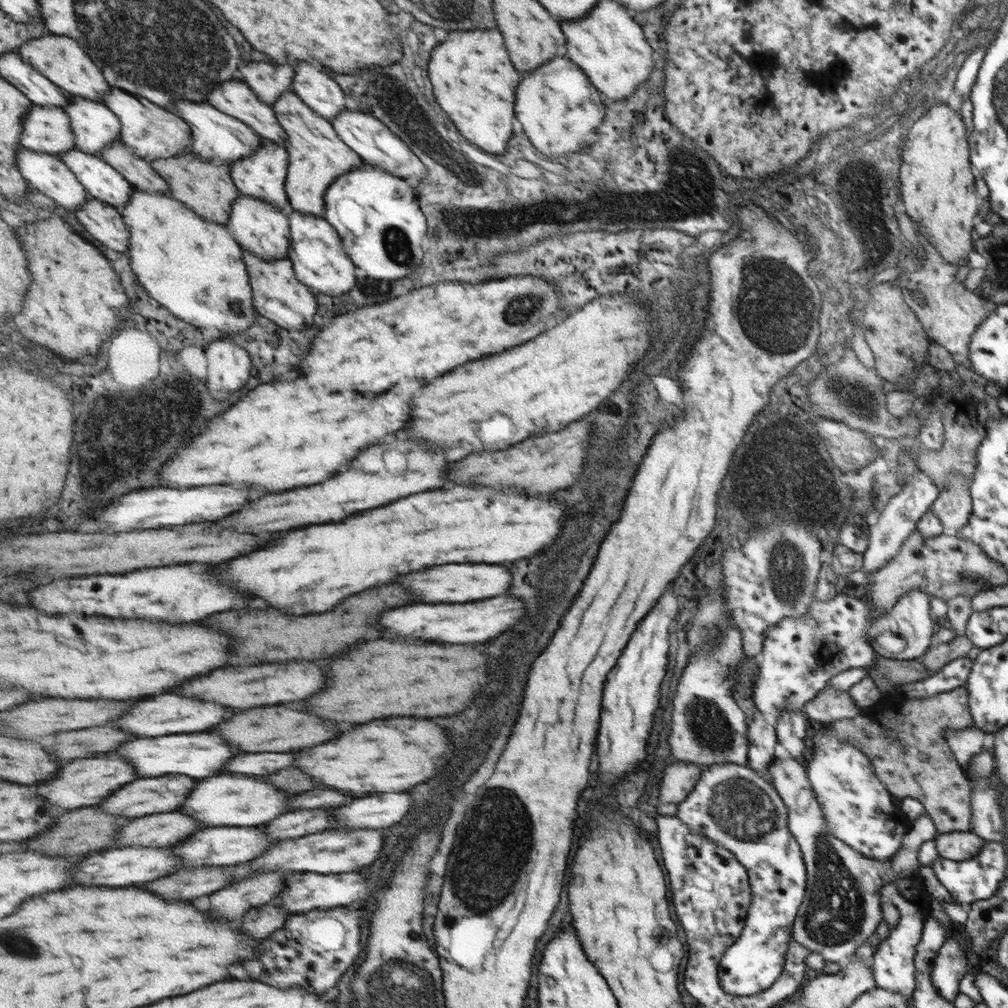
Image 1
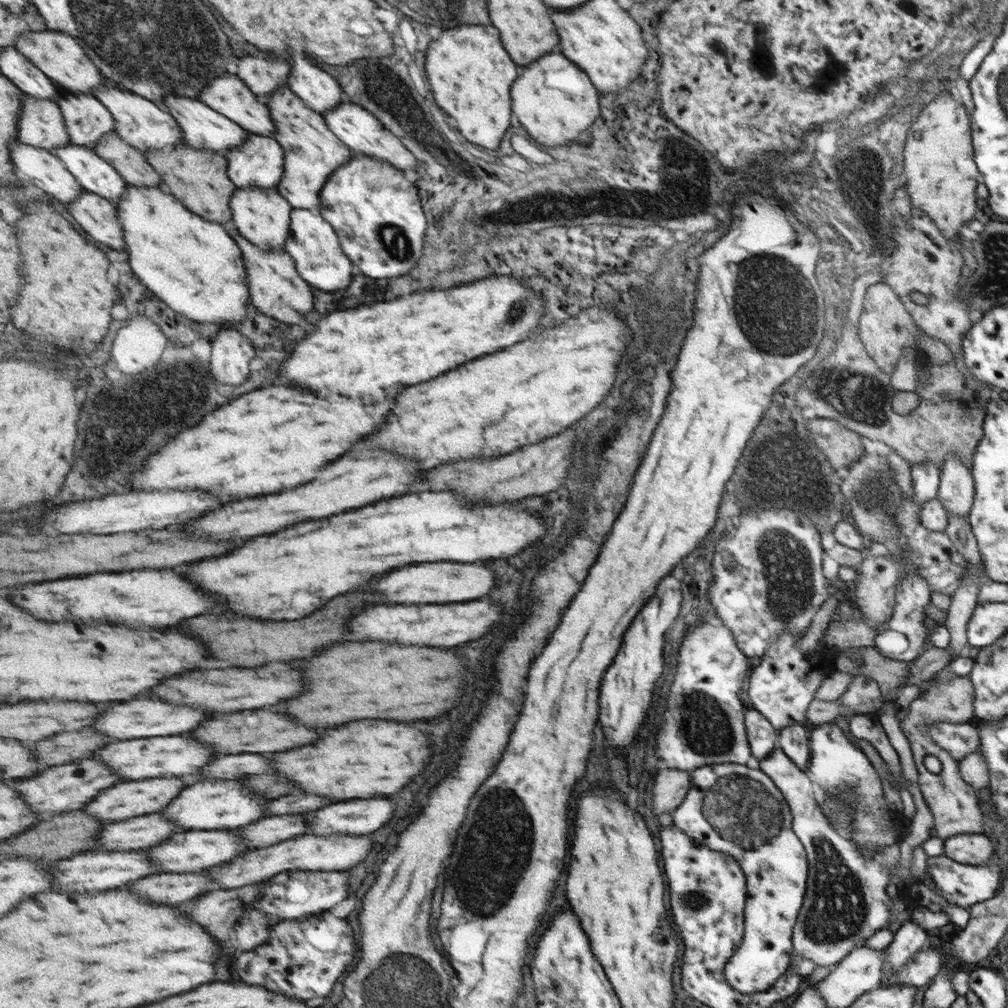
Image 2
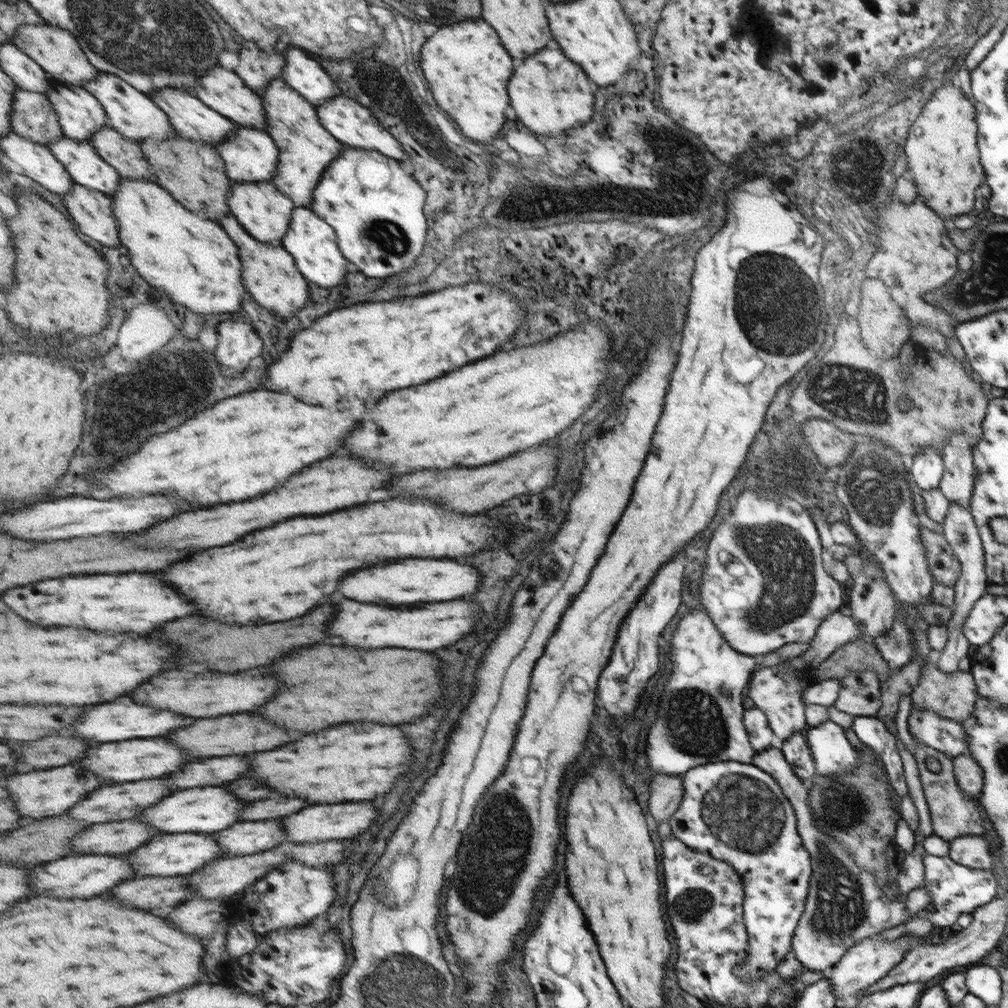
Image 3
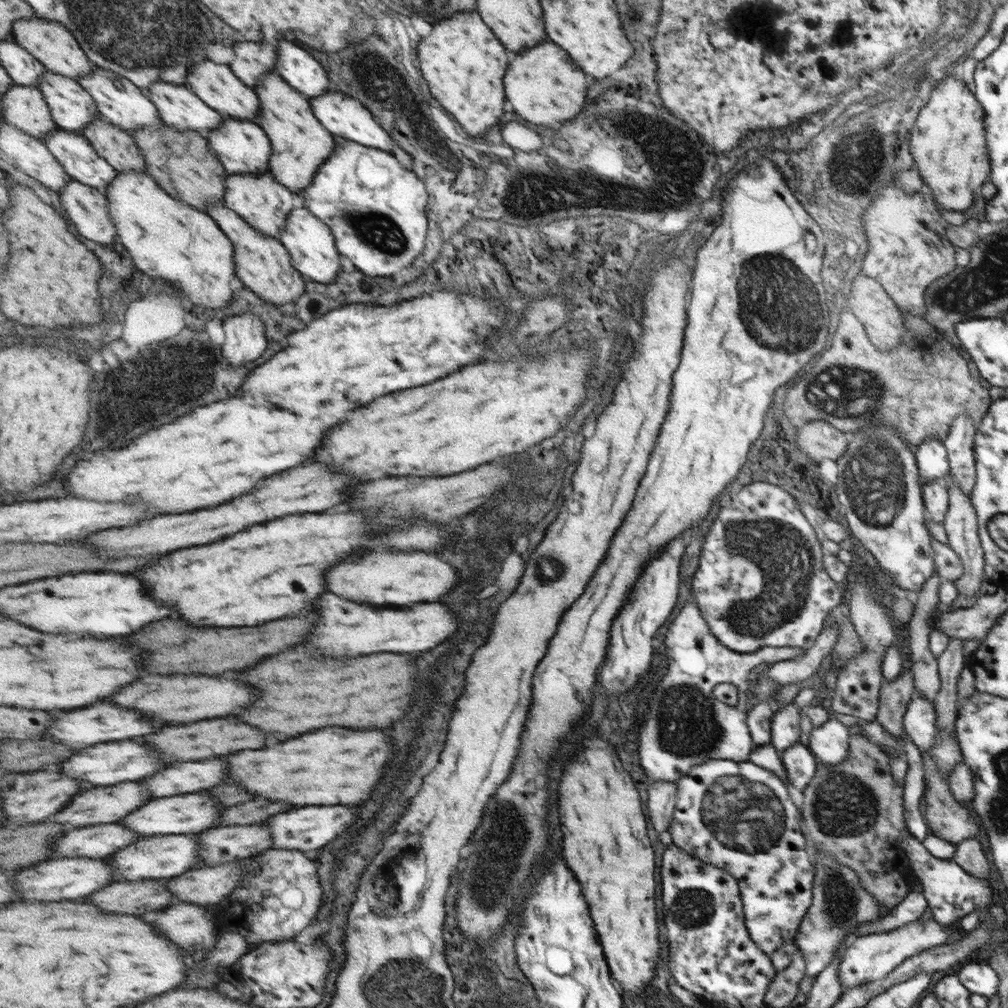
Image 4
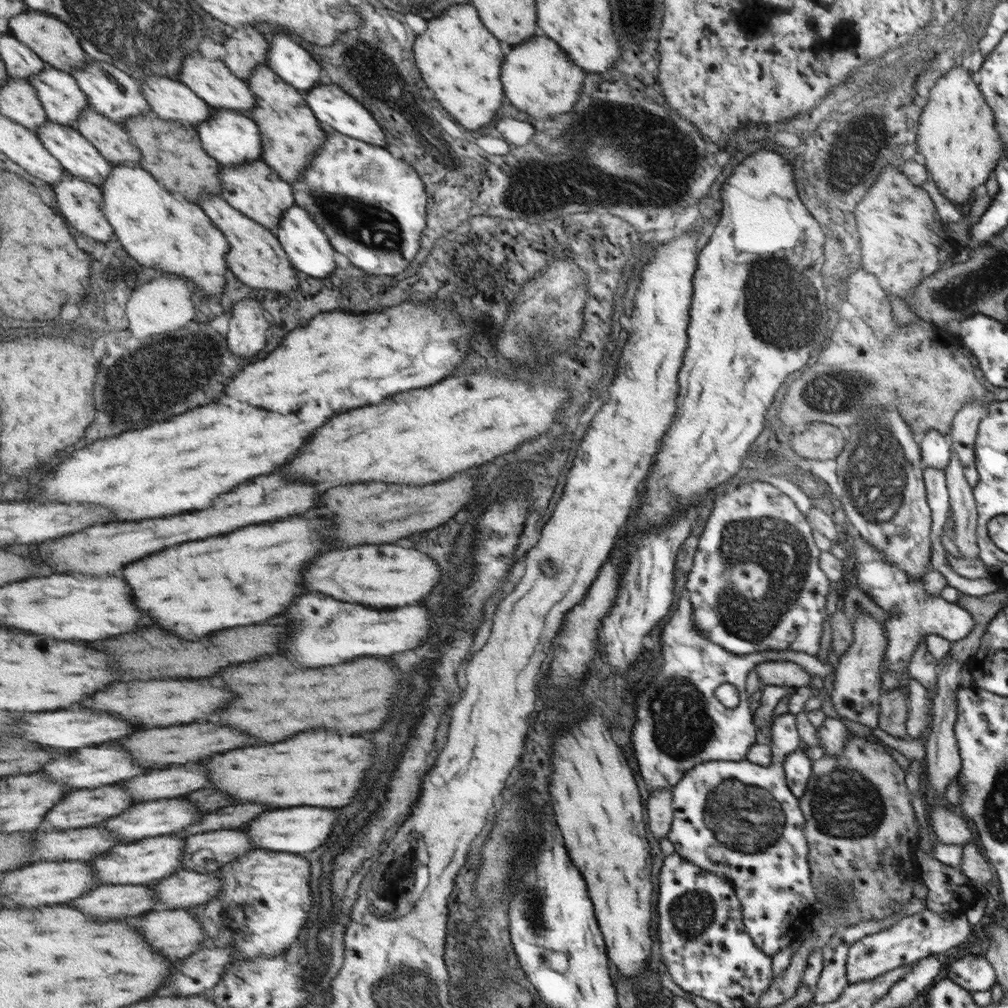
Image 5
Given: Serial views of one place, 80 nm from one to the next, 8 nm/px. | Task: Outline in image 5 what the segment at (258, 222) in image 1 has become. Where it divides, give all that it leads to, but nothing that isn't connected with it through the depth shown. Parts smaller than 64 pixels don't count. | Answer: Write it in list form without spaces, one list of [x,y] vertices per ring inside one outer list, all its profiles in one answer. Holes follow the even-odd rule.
[[[264,160],[245,162],[233,166],[233,168],[225,166],[221,166],[221,168],[220,181],[222,182],[223,190],[221,190],[220,195],[243,214],[260,222],[264,228],[276,234],[284,212],[296,204],[292,184],[283,180],[281,175],[273,170],[269,163],[265,163]]]

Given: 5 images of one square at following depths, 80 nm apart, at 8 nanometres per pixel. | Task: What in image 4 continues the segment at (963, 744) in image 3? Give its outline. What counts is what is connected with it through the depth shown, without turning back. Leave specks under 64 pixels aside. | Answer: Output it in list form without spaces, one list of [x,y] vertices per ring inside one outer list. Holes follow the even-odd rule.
[[[911,691],[902,719],[903,730],[920,752],[928,750],[936,735],[933,705],[919,692]]]

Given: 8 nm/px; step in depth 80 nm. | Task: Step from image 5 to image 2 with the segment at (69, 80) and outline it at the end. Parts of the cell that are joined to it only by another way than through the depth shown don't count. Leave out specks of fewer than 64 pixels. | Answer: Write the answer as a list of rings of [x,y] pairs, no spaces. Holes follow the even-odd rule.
[[[61,92],[56,103],[64,113],[72,143],[79,146],[95,146],[115,132],[116,122],[112,111],[94,94]]]

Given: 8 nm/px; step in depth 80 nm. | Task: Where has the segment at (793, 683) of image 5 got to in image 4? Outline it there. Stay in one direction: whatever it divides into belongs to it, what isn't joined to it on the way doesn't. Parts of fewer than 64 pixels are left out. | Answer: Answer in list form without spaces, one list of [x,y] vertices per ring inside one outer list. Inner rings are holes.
[[[837,618],[835,619],[835,623],[831,625],[829,629],[825,627],[825,630],[821,630],[820,636],[816,638],[815,645],[812,648],[802,650],[801,655],[797,656],[797,658],[771,663],[769,668],[767,668],[767,677],[771,678],[777,685],[781,686],[784,684],[793,684],[793,682],[803,682],[805,679],[813,676],[818,670],[823,658],[833,650],[835,642],[837,642],[837,638],[839,638],[838,624],[836,624],[836,622]]]

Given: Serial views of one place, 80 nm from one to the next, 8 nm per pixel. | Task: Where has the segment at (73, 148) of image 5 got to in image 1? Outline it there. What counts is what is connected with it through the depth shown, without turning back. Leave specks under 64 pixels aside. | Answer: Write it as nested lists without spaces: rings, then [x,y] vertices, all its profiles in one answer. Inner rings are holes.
[[[77,148],[61,153],[59,158],[73,171],[89,194],[119,210],[130,201],[134,185],[101,156]]]

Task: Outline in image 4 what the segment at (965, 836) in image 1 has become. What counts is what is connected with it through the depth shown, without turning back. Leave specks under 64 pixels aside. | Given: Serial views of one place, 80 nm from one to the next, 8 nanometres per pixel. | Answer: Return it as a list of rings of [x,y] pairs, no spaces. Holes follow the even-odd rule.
[[[974,838],[965,839],[956,844],[952,861],[975,878],[986,878],[989,874],[989,862],[985,858],[981,844]]]

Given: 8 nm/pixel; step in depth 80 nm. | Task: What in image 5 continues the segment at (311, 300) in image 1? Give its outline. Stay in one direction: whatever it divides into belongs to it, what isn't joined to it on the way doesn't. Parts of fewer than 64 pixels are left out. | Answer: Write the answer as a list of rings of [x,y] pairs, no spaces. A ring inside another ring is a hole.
[[[203,193],[202,196],[199,204],[203,206],[204,211],[230,242],[230,251],[227,256],[229,270],[252,288],[273,291],[278,295],[290,293],[298,287],[297,270],[292,266],[280,238],[277,238],[274,232],[267,230],[260,222],[243,214],[220,194]]]

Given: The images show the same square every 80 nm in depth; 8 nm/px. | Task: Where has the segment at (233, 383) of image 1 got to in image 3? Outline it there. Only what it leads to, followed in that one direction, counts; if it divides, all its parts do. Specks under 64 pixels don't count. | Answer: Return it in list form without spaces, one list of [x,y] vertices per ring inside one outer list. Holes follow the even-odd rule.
[[[251,321],[218,324],[221,342],[214,342],[215,354],[225,374],[241,374],[253,358],[263,354],[263,340]]]

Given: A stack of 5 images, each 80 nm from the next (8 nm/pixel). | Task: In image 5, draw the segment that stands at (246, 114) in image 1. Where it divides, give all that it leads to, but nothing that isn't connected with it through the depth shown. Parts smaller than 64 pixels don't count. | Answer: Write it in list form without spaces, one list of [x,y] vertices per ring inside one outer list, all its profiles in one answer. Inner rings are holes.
[[[199,52],[191,54],[186,58],[185,68],[181,70],[181,81],[183,81],[190,89],[196,91],[201,98],[210,104],[214,109],[229,108],[237,112],[247,112],[251,108],[256,108],[257,100],[255,94],[251,92],[251,88],[247,86],[245,80],[237,78],[221,60],[209,60],[203,58]]]

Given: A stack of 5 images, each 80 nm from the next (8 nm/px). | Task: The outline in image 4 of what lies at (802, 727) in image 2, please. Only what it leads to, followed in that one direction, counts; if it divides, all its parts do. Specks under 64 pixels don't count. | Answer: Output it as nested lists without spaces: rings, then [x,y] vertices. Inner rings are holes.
[[[798,740],[793,746],[780,752],[779,757],[784,766],[783,780],[797,790],[805,788],[813,777],[817,764],[804,740]]]

